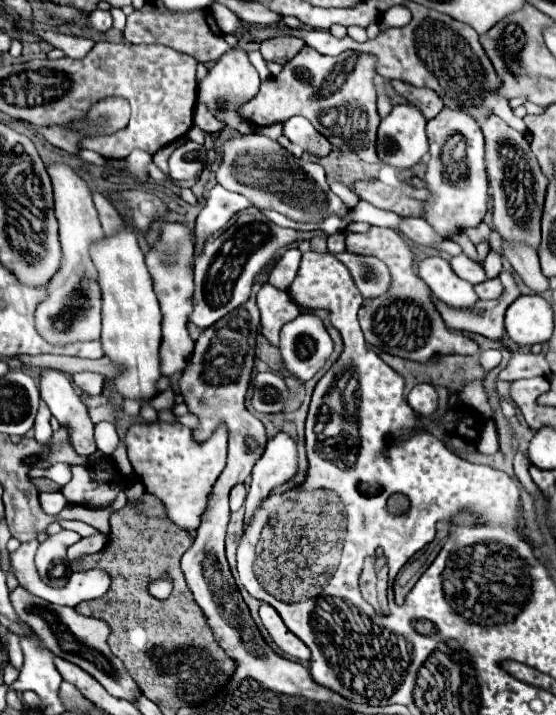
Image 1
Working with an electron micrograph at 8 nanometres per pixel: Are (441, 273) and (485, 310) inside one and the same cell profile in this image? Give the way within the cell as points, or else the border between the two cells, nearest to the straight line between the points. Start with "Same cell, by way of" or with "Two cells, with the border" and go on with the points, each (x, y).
Two cells, with the border (431, 295), (435, 295), (441, 302), (447, 303), (450, 307), (465, 309), (475, 307), (479, 300)

